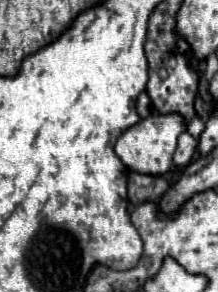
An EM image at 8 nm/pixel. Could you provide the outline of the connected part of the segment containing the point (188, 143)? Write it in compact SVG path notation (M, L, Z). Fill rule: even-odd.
M184 131L184 133L178 137L178 149L176 149L176 153L174 153L174 163L176 163L178 167L186 167L186 165L192 161L196 147L198 147L198 141Z

